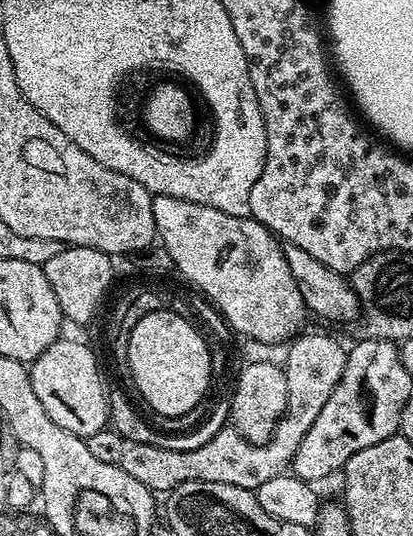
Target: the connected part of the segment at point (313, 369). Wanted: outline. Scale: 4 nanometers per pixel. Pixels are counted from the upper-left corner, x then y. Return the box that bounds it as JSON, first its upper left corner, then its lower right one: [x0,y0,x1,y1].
[121,334,348,493]

